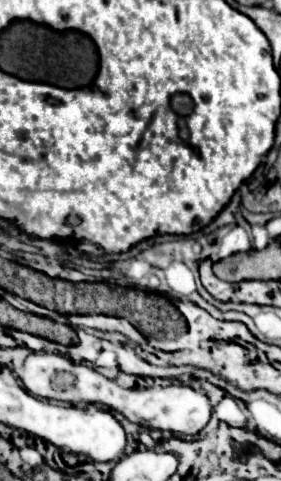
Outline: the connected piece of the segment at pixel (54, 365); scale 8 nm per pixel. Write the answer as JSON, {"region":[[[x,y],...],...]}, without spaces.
{"region":[[[30,352],[24,366],[20,368],[20,378],[24,388],[40,398],[58,400],[58,402],[102,402],[104,406],[122,412],[128,420],[142,424],[146,428],[156,430],[170,430],[176,434],[192,436],[200,432],[212,414],[212,404],[204,390],[196,390],[188,384],[170,384],[170,386],[152,386],[144,390],[130,390],[118,386],[114,380],[108,380],[92,366],[76,364],[68,356],[52,354],[52,352]]]}

